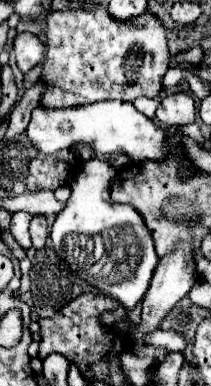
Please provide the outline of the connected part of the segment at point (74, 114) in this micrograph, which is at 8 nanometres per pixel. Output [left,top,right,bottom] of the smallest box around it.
[28,102,168,162]

